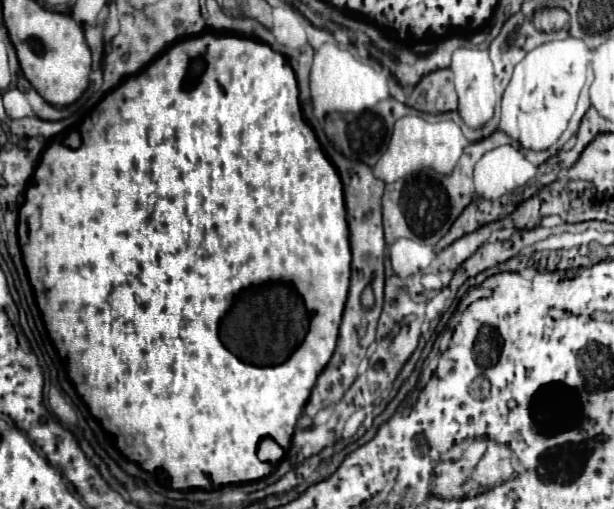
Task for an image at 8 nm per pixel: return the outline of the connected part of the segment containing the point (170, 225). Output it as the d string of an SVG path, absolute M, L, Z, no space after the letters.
M206 32L202 36L194 36L194 38L188 38L188 40L174 44L160 58L156 58L146 70L124 80L118 88L114 88L102 100L102 110L98 104L98 108L92 112L90 120L84 120L80 124L78 134L80 134L78 148L70 148L64 142L64 138L56 138L46 148L46 152L42 154L42 158L38 162L38 168L32 176L32 182L26 188L26 200L24 200L24 204L20 208L20 216L18 216L18 242L20 242L24 266L26 266L30 284L34 288L38 308L42 310L45 328L55 345L58 356L64 363L68 377L78 390L78 394L82 396L82 400L86 402L86 406L90 408L92 416L98 418L102 428L116 438L118 450L128 460L136 462L142 470L156 474L160 480L166 480L174 490L218 490L218 488L228 486L228 484L246 484L246 482L254 482L254 480L268 476L272 472L272 464L258 460L258 456L256 456L258 442L266 436L274 436L274 440L278 440L278 444L284 446L284 450L288 450L294 428L296 428L296 420L302 414L302 408L310 398L310 392L312 392L312 386L314 386L318 374L326 368L326 364L334 352L336 338L338 338L338 326L340 326L342 310L345 308L351 276L349 227L346 219L346 208L344 208L342 184L340 184L338 172L332 168L332 164L326 160L324 152L320 150L320 144L318 144L312 128L302 118L302 110L300 110L300 102L298 102L298 84L296 84L296 76L294 76L292 66L288 64L286 58L282 62L280 52L272 50L268 44L262 44L258 40Z

